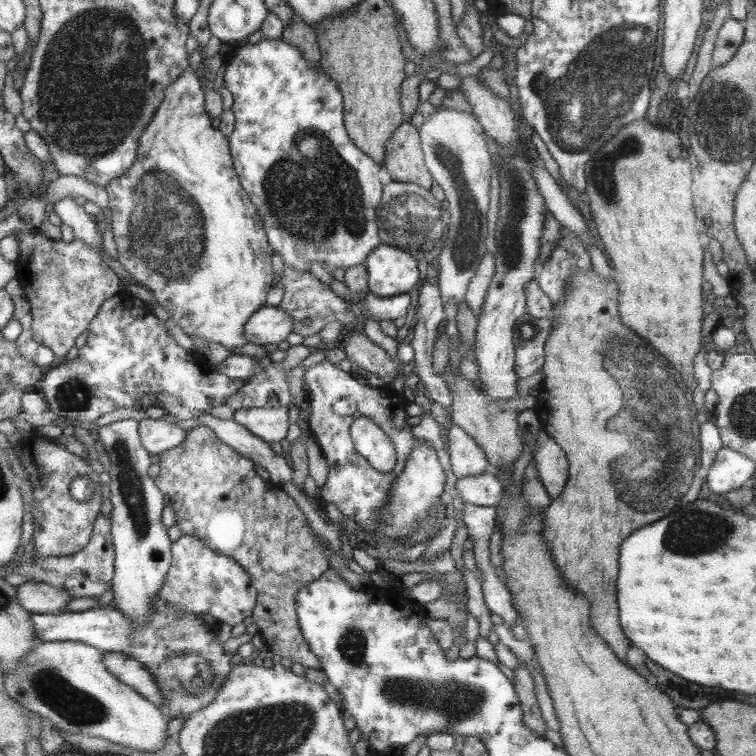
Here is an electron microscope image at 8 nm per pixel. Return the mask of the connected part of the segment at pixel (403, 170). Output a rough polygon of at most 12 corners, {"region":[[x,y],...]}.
{"region":[[403,122],[388,140],[384,168],[392,181],[429,191],[419,129]]}

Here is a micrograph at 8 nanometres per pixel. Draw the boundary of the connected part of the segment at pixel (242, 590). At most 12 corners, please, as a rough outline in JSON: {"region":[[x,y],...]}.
{"region":[[182,535],[159,597],[238,626],[258,601],[239,562]]}

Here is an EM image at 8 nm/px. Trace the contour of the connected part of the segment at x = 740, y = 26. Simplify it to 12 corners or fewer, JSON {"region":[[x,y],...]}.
{"region":[[723,21],[712,52],[724,66],[743,44],[745,24]]}

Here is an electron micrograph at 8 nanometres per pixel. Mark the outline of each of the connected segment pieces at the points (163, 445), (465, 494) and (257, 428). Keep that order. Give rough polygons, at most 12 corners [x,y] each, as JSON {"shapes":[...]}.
{"shapes":[[[163,419],[141,420],[139,434],[151,455],[175,449],[186,431]],[[493,471],[457,478],[463,502],[496,506],[503,483]],[[288,406],[239,408],[233,419],[270,443],[286,438]]]}

